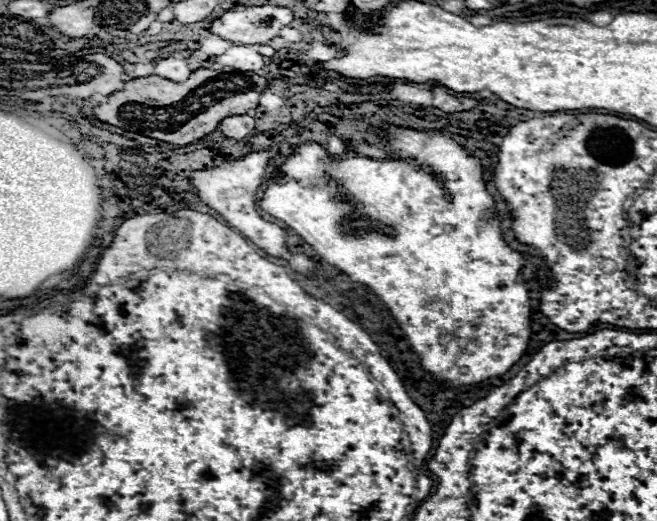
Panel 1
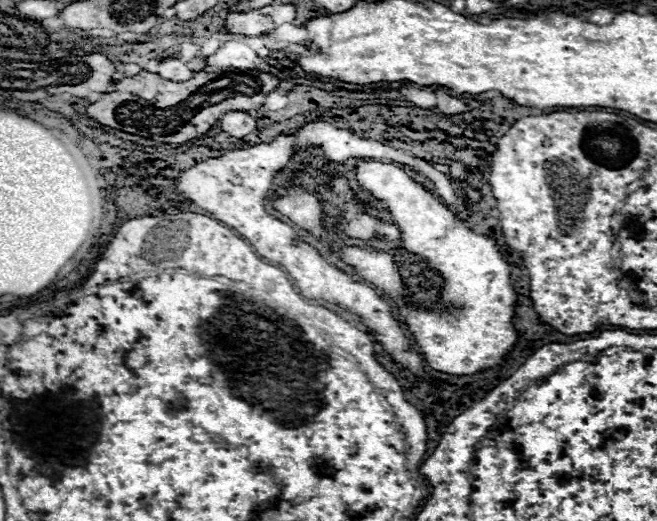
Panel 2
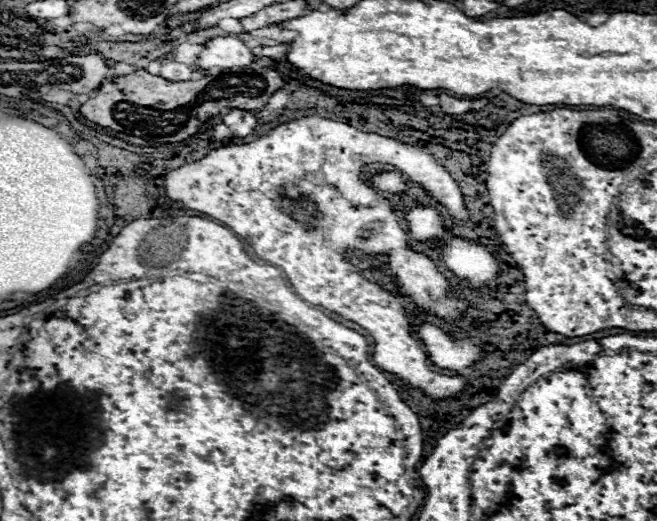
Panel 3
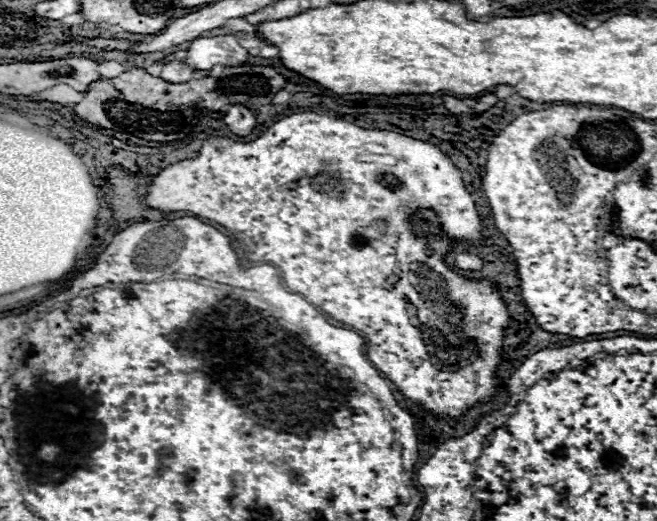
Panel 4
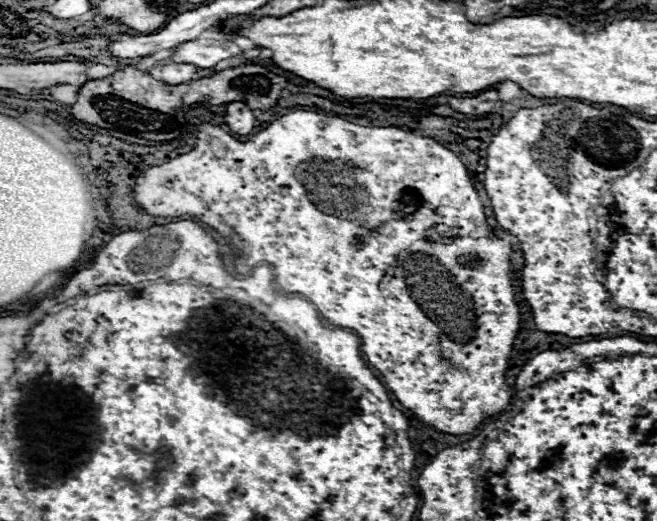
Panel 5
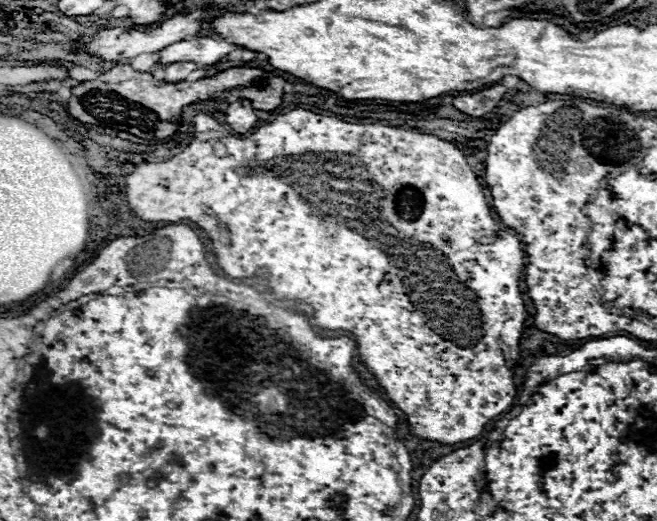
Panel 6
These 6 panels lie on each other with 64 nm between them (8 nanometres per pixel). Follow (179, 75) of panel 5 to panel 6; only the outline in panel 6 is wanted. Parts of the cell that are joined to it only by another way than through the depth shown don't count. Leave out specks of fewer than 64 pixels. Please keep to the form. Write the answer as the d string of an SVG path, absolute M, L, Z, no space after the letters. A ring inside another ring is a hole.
M174 62L174 64L168 64L164 68L164 80L166 82L182 82L196 68L198 68L198 64L194 64L194 62Z

